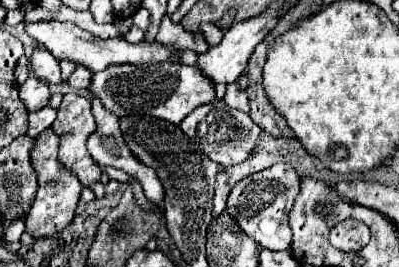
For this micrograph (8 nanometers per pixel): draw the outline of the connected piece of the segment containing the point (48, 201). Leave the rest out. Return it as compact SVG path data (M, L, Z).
M52 129L42 131L36 141L38 143L32 151L32 163L38 173L38 193L34 197L30 213L26 215L26 233L34 239L40 239L52 237L70 225L80 201L82 183L78 181L78 177L74 177L74 173L70 173L70 169L62 169L62 165L58 165L58 135Z

